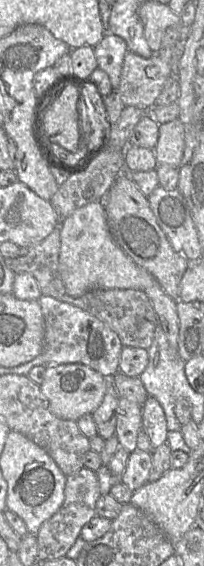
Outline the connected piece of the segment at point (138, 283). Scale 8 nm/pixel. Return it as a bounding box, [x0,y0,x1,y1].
[58,202,159,297]

